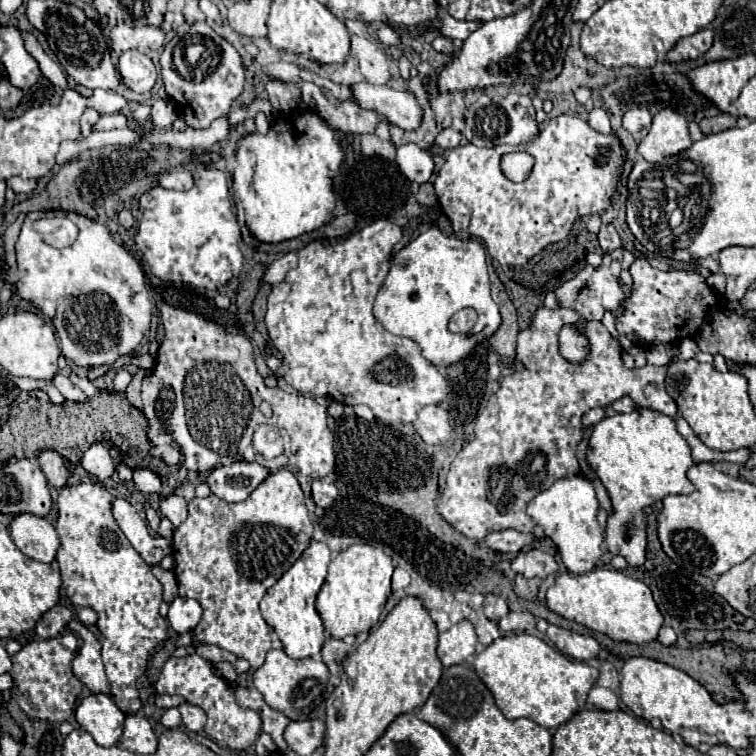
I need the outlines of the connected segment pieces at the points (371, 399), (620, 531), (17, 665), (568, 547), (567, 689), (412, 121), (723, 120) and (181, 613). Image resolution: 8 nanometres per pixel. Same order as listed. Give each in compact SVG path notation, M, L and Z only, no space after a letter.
M378 219L336 245L324 247L320 241L312 241L298 251L298 267L272 287L266 311L266 329L274 347L282 353L282 365L286 369L284 379L288 385L300 393L312 393L314 397L332 397L342 405L354 407L364 403L380 423L394 427L412 423L422 407L440 403L446 397L446 379L422 357L418 345L408 337L392 335L372 315L376 293L390 269L392 249L400 239L402 229L398 225Z
M636 409L630 415L604 417L594 425L586 459L614 505L614 515L608 517L606 525L608 551L626 557L628 565L642 565L646 555L646 515L642 507L666 495L688 495L694 491L694 485L686 479L686 471L694 463L688 443L678 433L674 417L652 409Z
M62 633L50 641L32 641L26 643L14 657L10 675L20 691L18 705L30 719L44 721L66 721L76 705L76 699L82 691L82 683L72 673L72 659L78 651L78 637L72 633Z
M576 475L570 479L558 479L552 483L550 489L538 493L534 499L528 501L526 513L530 519L544 529L544 533L556 543L560 557L570 573L586 573L592 571L598 557L602 555L602 541L604 531L596 521L600 503L596 499L596 491L590 481Z
M528 633L496 639L480 655L476 655L472 669L488 685L506 719L526 717L544 729L556 729L568 723L574 713L586 705L588 691L598 679L596 667L584 661L574 661L546 645L540 637Z
M372 83L352 85L352 91L360 107L376 111L400 129L414 131L422 123L422 107L410 91Z
M722 113L718 117L712 117L712 119L702 119L700 121L700 129L704 135L710 135L710 133L718 133L718 131L724 131L724 129L730 129L736 125L736 117L728 115L728 113Z
M176 597L170 603L168 621L176 633L192 631L200 619L202 619L202 607L198 605L198 601L186 599L186 597Z

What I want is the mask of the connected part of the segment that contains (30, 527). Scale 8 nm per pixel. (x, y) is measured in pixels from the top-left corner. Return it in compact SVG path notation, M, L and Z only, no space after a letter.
M22 515L16 517L10 525L10 535L16 547L30 559L40 563L54 563L60 549L60 537L48 521L40 517Z

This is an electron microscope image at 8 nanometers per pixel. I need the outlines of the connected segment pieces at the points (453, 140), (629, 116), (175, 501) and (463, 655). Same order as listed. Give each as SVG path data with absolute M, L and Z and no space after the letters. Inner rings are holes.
M444 129L436 137L436 145L442 147L442 149L454 149L454 147L460 145L460 141L462 141L462 133L458 133L454 129Z
M636 107L636 109L630 109L626 111L624 119L622 119L622 125L624 129L628 129L630 133L638 133L642 129L648 129L652 125L652 115L648 109L642 109L642 107Z
M166 495L160 501L160 515L166 517L166 519L170 519L170 523L174 527L180 527L186 521L186 517L188 517L188 507L186 505L188 503L182 497L178 497L178 495Z
M460 621L452 625L448 631L440 633L438 639L438 659L442 661L444 667L462 663L474 655L476 647L476 633L472 623Z

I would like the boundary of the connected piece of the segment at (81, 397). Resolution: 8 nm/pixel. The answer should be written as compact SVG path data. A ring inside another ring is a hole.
M56 375L54 379L52 379L52 383L58 387L58 391L68 399L68 401L74 401L74 403L86 403L88 401L88 397L86 397L86 393L82 391L82 389L78 389L68 377L64 377L64 375Z

